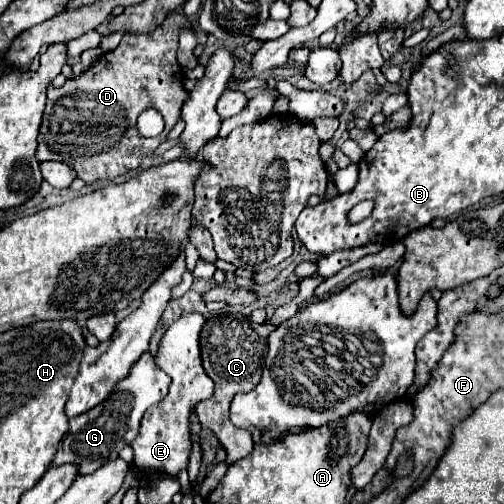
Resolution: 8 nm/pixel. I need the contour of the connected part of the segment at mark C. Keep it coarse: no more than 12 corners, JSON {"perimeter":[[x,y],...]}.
{"perimeter":[[241,313],[207,319],[201,359],[215,381],[195,413],[227,449],[253,451],[251,433],[229,421],[235,393],[261,381],[271,323]]}

